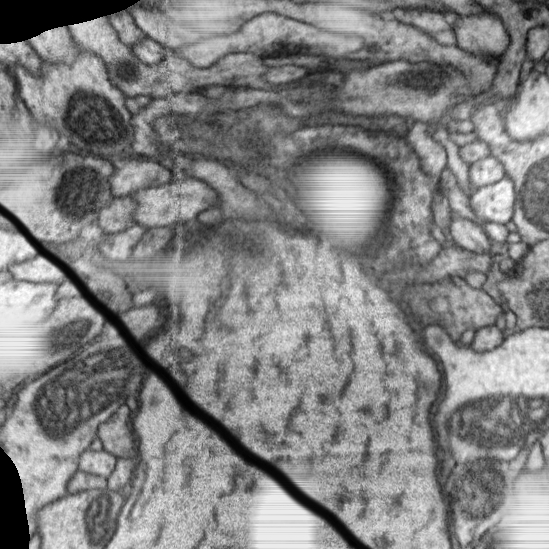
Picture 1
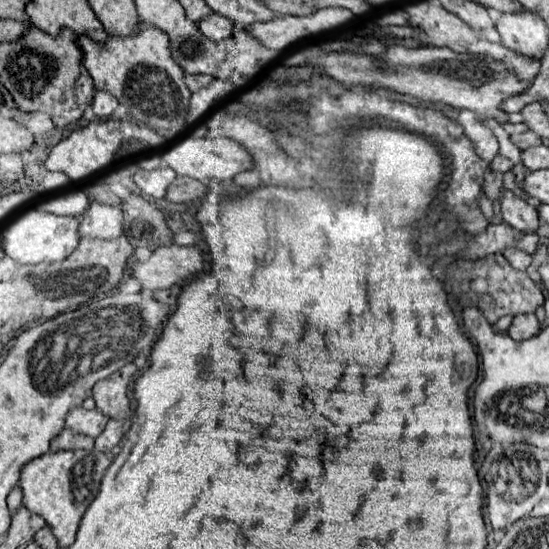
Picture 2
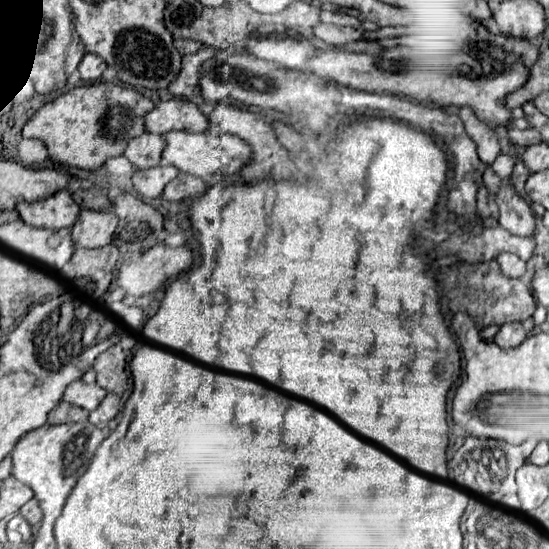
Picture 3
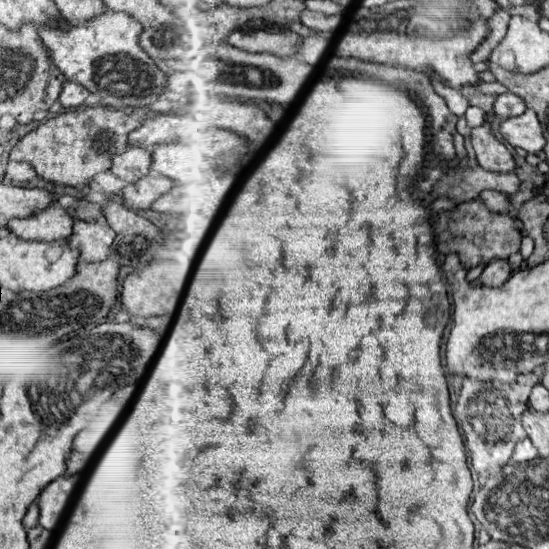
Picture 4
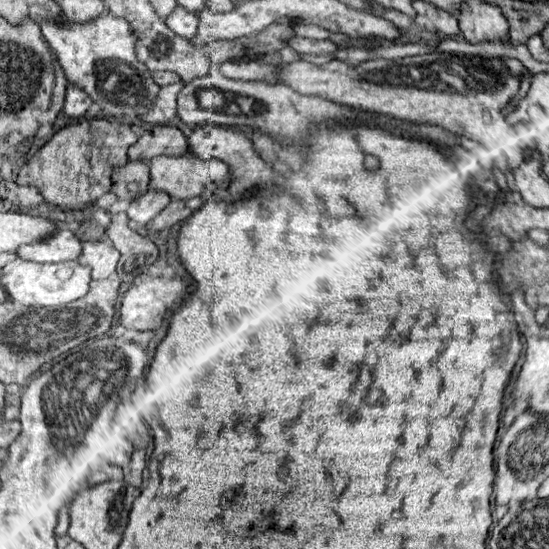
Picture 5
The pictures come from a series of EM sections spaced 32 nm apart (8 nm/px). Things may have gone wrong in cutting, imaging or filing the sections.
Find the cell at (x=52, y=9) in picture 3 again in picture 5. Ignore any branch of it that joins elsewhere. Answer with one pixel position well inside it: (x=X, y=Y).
(x=10, y=76)

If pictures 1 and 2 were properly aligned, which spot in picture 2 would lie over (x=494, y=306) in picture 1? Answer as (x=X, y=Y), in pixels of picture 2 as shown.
(x=536, y=292)

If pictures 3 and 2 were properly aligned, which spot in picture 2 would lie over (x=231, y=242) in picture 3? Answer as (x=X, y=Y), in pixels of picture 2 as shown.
(x=236, y=247)

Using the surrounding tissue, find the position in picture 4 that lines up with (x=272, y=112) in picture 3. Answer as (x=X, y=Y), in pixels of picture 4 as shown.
(x=271, y=104)

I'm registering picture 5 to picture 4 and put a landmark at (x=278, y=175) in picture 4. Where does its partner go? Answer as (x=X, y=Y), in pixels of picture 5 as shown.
(x=302, y=234)

